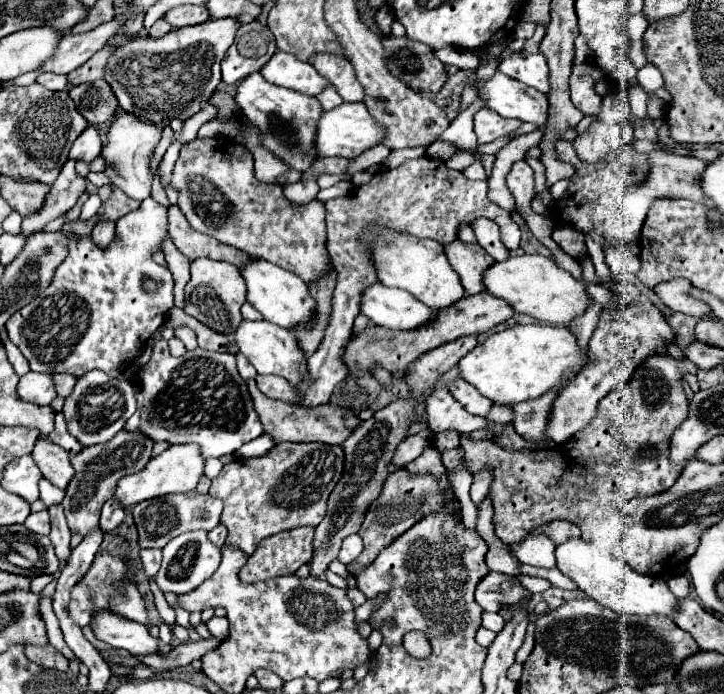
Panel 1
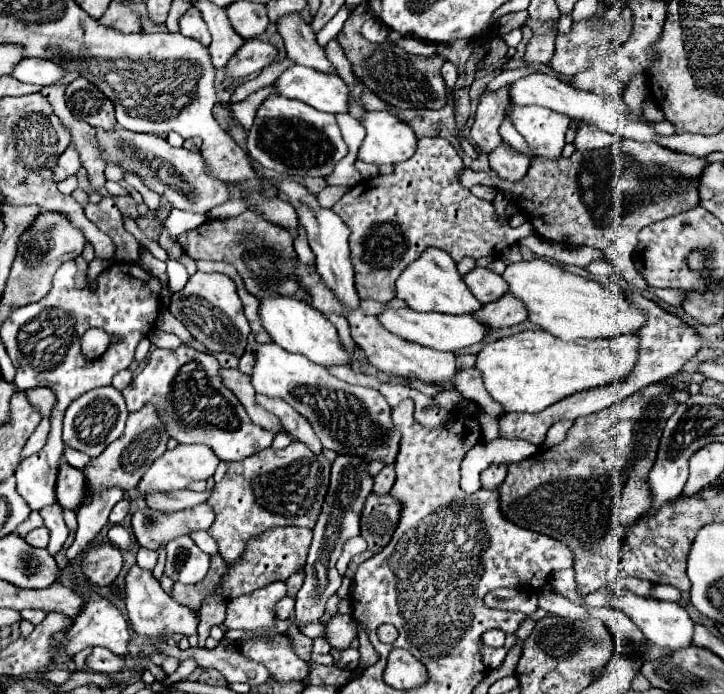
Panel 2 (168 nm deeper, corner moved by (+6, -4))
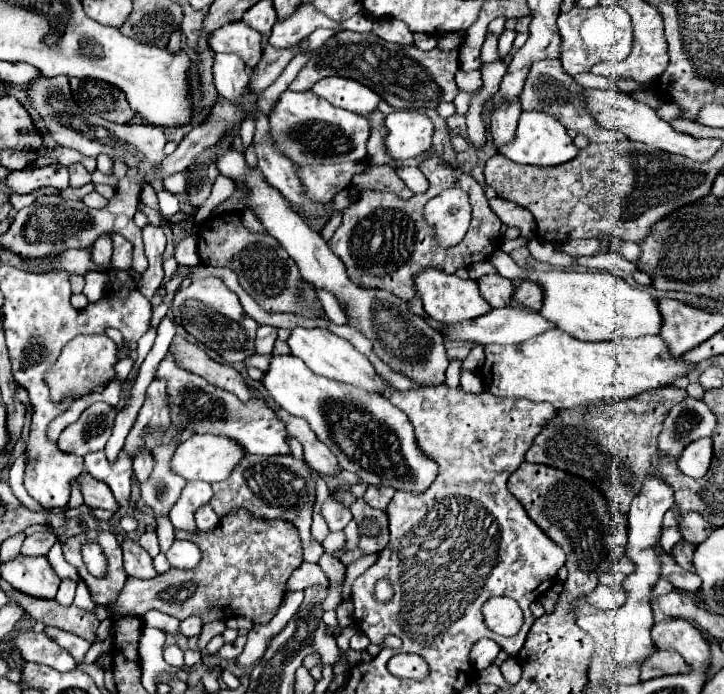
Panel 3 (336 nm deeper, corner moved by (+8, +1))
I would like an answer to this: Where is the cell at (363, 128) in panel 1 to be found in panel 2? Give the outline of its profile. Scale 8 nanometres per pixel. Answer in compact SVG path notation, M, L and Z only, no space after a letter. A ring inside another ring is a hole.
M365 113L359 123L365 127L367 135L357 151L357 159L375 165L395 165L409 159L415 153L417 137L415 131L395 119L391 113Z

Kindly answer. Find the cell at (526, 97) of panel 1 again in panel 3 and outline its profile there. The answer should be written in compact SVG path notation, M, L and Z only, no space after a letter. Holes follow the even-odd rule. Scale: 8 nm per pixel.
M521 112L519 124L515 130L515 138L501 148L509 160L517 164L531 164L531 166L557 166L573 160L579 154L579 148L573 144L573 138L567 136L565 126L553 118L551 114L543 112Z

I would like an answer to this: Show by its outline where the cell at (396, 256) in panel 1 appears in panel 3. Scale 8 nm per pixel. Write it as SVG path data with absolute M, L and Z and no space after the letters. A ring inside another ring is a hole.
M433 268L423 270L415 278L415 288L417 288L417 296L423 300L425 312L433 320L439 320L439 322L457 324L457 322L479 318L479 316L483 316L483 314L487 314L491 310L491 306L481 298L477 282L461 280L455 274L441 274L439 270L433 270Z

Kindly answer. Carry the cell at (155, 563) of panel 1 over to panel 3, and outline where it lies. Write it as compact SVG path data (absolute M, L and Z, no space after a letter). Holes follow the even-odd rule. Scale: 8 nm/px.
M155 530L145 532L145 534L139 538L139 544L149 552L149 556L151 556L151 558L155 558L155 556L159 554L159 540L157 540Z

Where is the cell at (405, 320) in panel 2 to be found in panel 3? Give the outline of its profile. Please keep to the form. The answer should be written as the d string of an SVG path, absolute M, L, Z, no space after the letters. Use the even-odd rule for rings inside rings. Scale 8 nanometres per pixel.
M505 306L505 308L495 308L489 314L475 318L475 322L461 322L457 326L447 326L443 330L443 336L449 340L467 340L467 342L477 342L481 346L487 344L517 344L525 342L533 336L539 336L547 330L553 330L555 324L549 322L547 318L541 316L541 312L525 310L525 308L515 308L515 306Z

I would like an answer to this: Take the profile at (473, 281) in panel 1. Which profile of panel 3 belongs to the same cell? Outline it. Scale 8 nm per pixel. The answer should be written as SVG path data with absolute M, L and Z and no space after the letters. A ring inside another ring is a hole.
M493 274L493 276L487 276L483 278L479 284L479 292L481 296L493 306L493 308L503 308L503 306L509 306L511 304L511 294L513 294L513 288L511 288L511 282L499 274Z

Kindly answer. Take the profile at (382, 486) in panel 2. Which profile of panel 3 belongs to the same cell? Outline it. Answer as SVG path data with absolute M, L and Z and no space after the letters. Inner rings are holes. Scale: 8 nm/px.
M369 486L367 488L367 492L365 492L365 496L363 496L363 500L369 504L369 506L373 506L373 508L377 508L377 510L385 510L387 508L387 504L391 502L391 498L393 498L393 490L389 490L389 488L373 488L373 486Z

